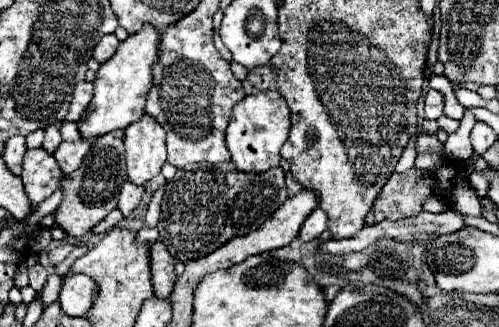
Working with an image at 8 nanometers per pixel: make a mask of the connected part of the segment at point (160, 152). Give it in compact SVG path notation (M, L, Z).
M144 115L124 133L128 181L146 185L166 163L166 131L150 115Z

